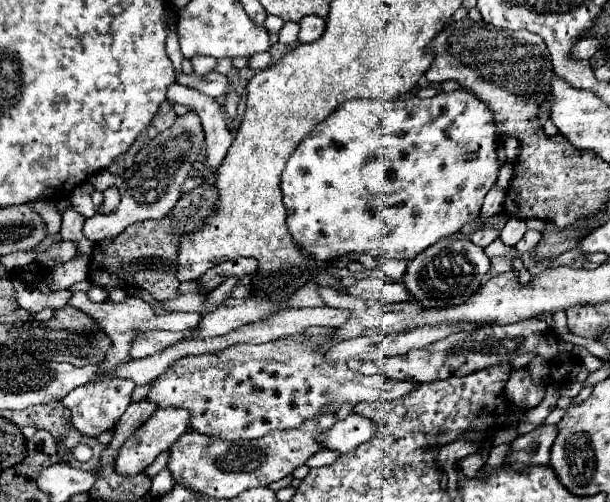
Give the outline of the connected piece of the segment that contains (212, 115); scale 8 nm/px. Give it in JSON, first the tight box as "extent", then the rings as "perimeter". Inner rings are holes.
{"extent":[168,82,232,168],"perimeter":[[[174,82],[168,88],[168,100],[176,102],[176,104],[188,104],[192,106],[198,116],[202,118],[202,126],[206,132],[206,156],[208,156],[208,166],[218,168],[232,144],[232,134],[226,126],[224,120],[224,106],[220,106],[214,98],[182,86],[178,82]]]}

